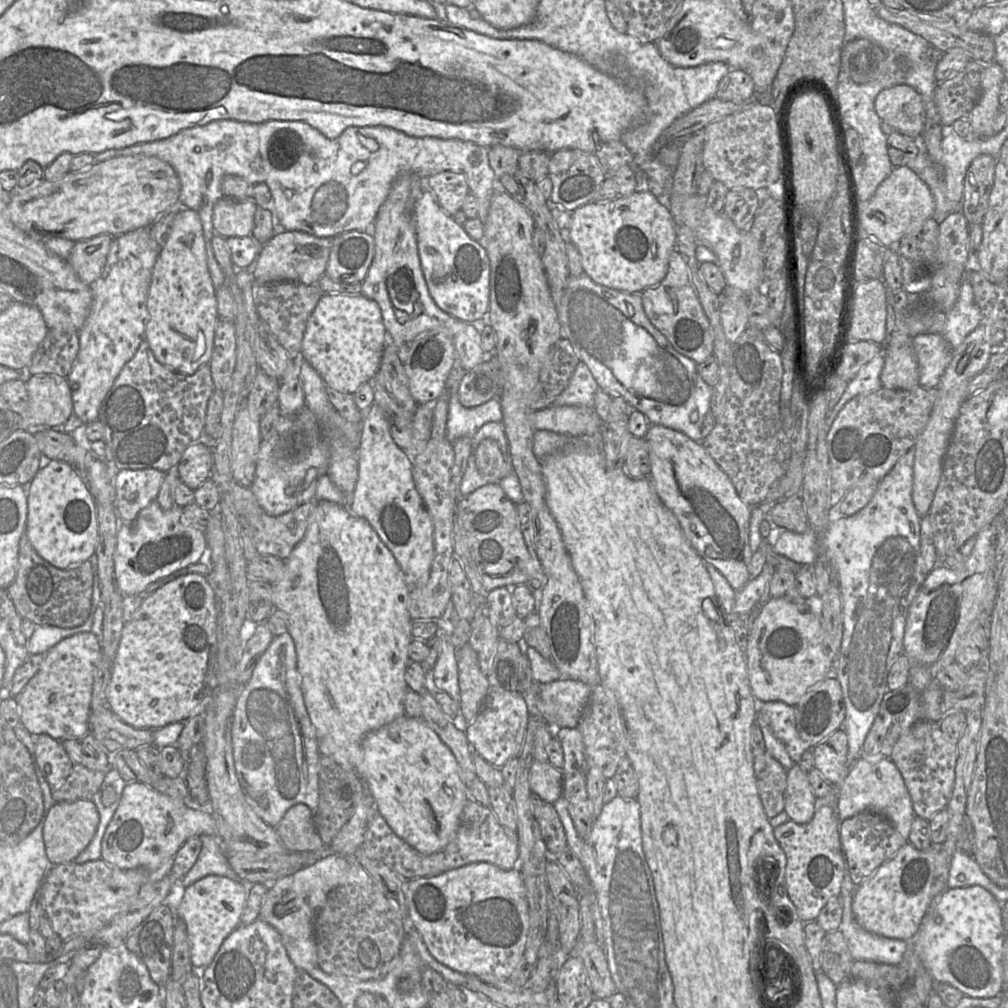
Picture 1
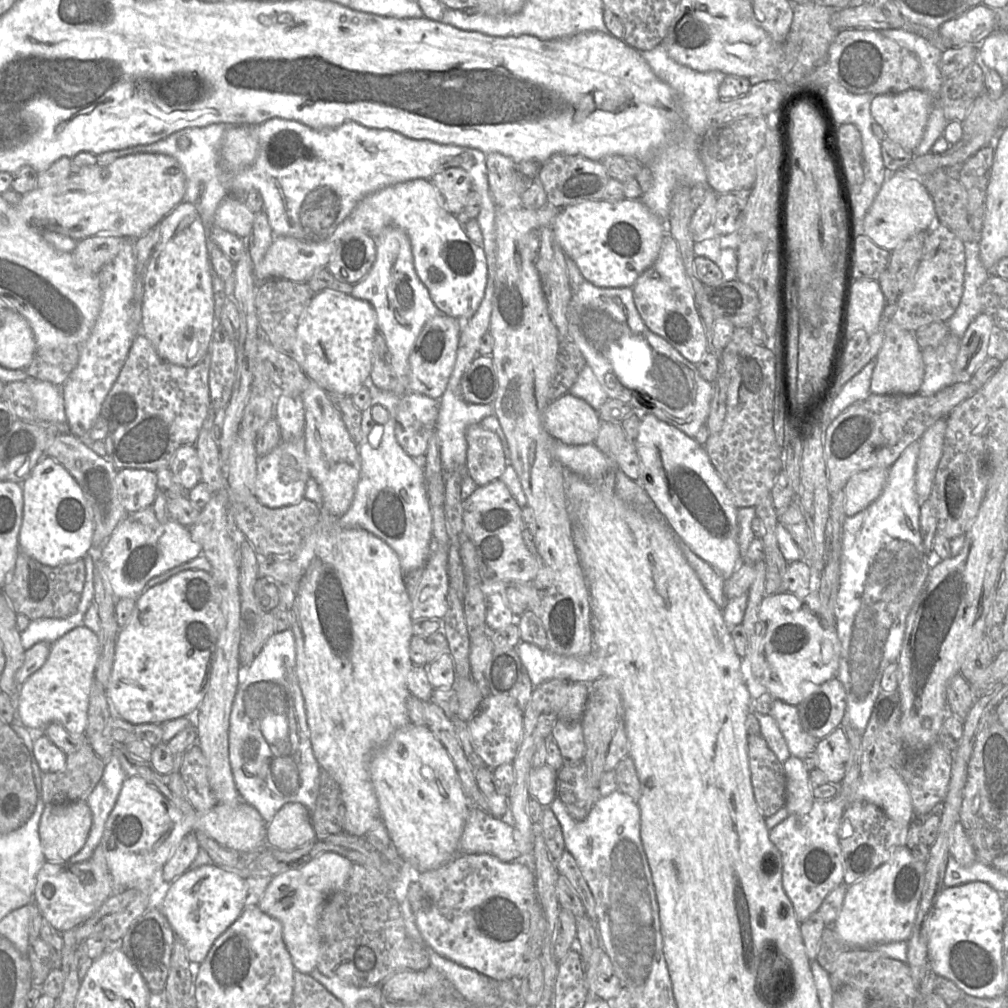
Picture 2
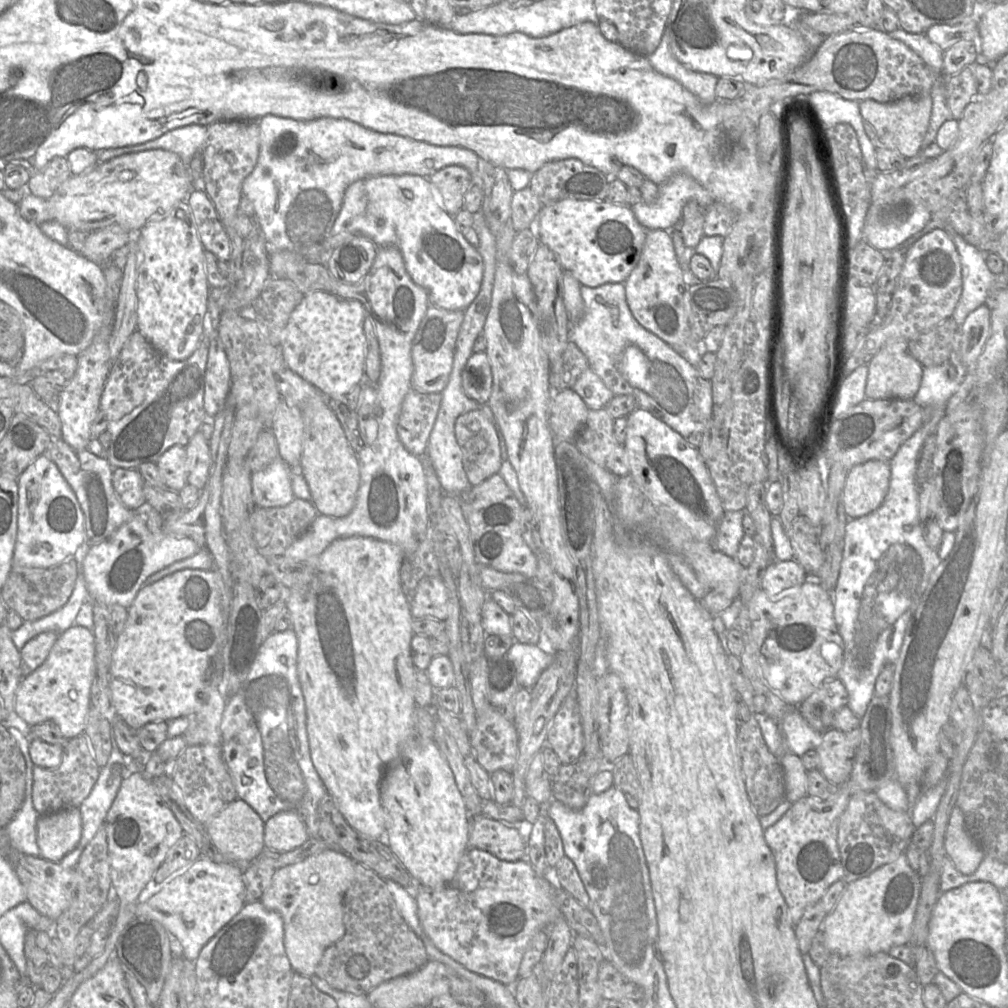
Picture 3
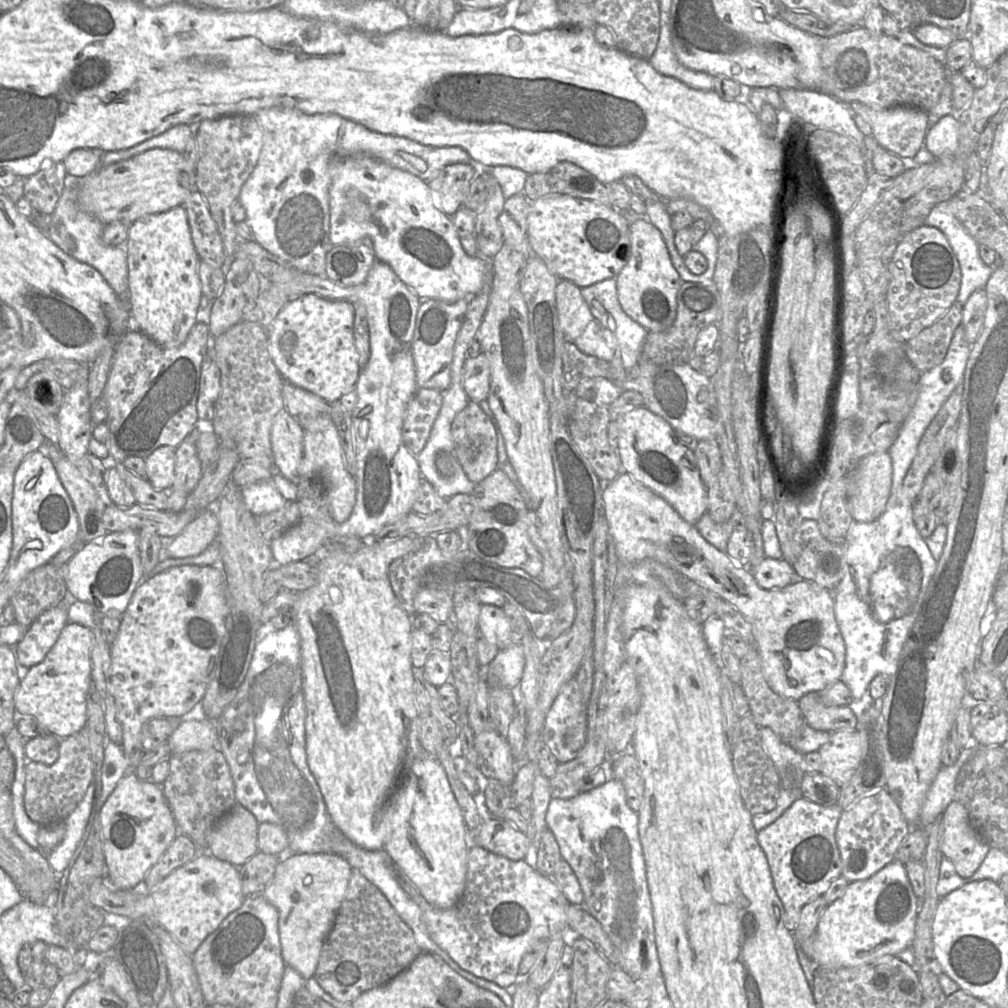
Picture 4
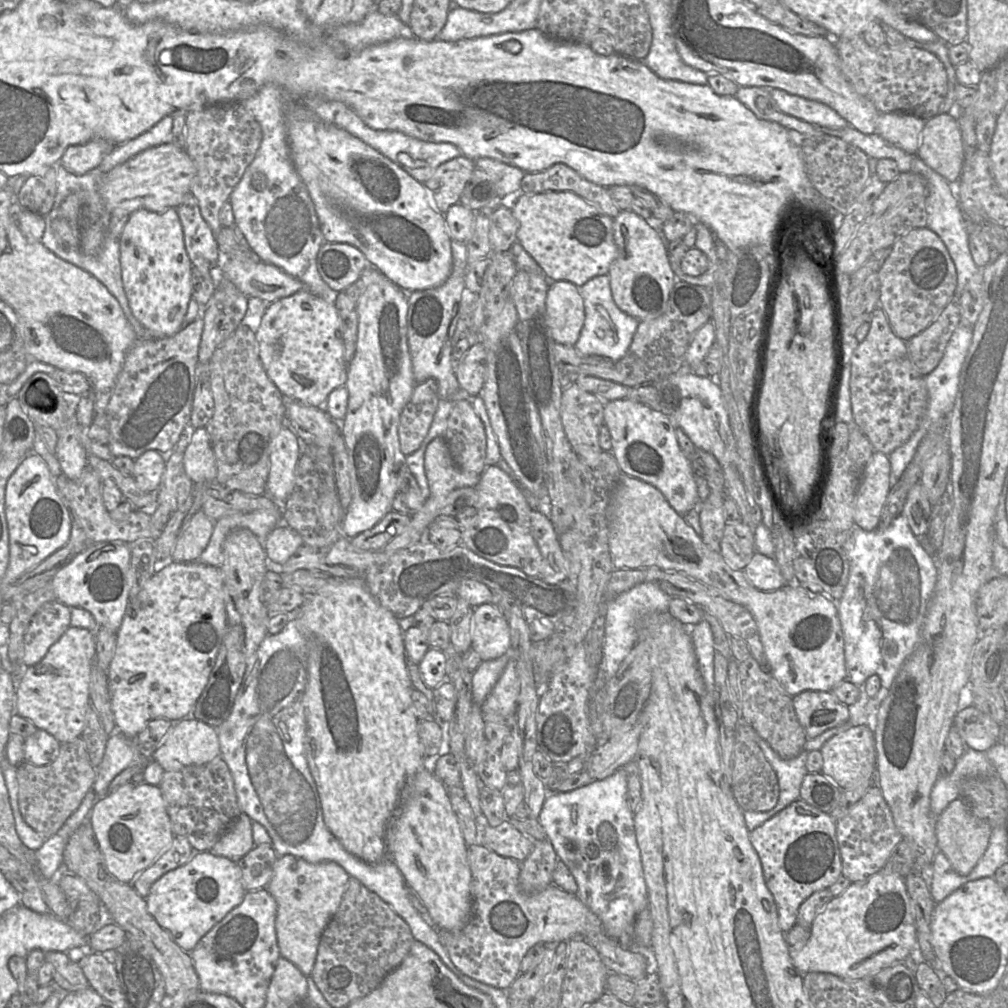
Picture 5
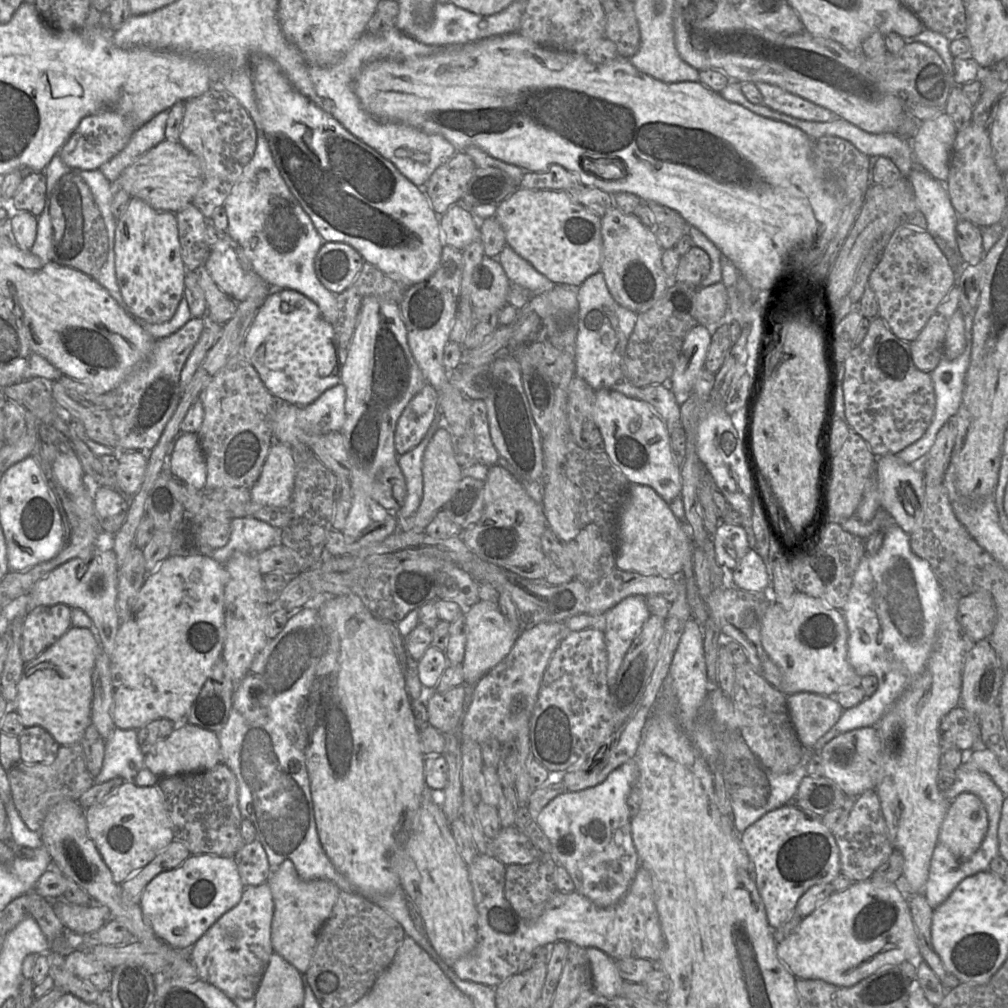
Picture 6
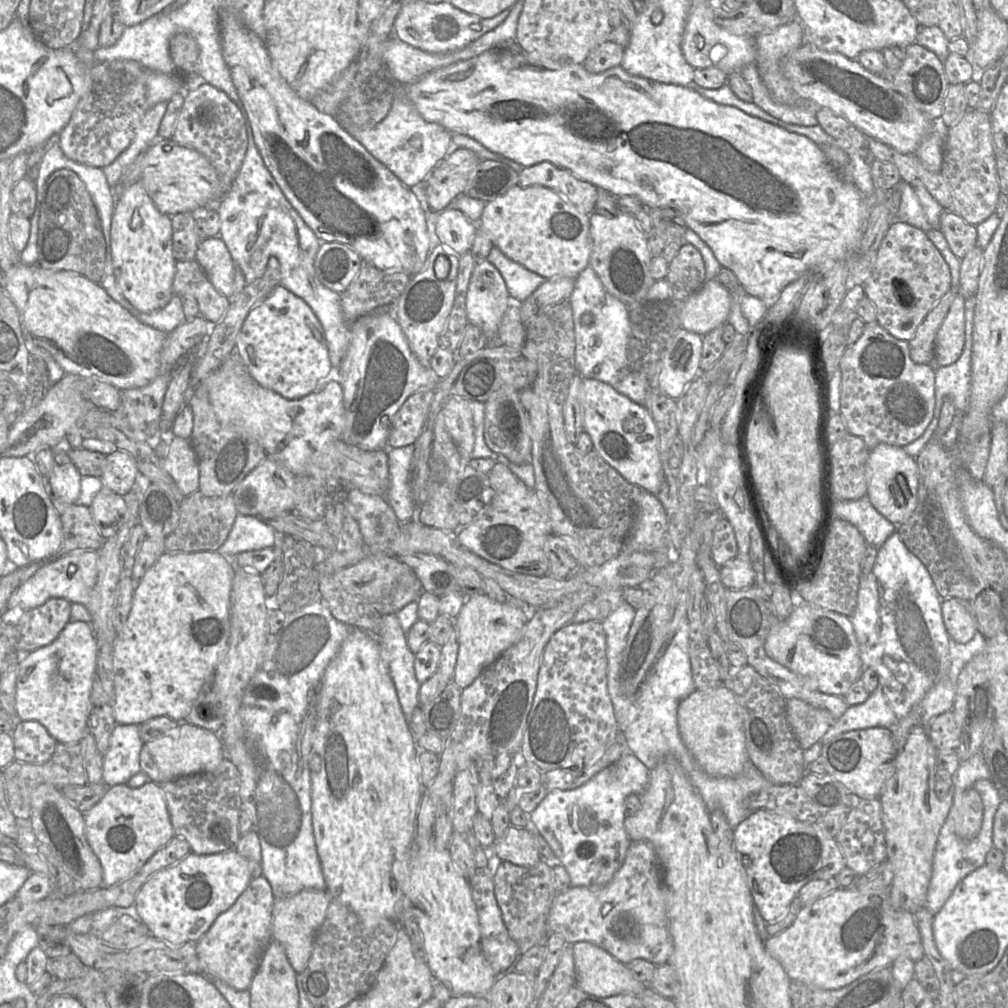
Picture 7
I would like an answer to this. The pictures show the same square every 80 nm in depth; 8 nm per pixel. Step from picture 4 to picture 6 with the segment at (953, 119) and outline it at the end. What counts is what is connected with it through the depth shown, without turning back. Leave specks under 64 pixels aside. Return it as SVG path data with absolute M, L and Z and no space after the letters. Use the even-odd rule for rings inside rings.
M944 112L919 123L910 139L916 163L932 177L945 184L957 129Z

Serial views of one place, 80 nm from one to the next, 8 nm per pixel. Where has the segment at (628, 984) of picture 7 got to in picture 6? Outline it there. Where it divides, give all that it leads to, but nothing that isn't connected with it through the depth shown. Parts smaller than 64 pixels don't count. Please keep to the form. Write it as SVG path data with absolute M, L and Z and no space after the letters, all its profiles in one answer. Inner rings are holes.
M586 948L590 963L593 991L604 997L620 996L623 979L621 978L616 961L597 948Z

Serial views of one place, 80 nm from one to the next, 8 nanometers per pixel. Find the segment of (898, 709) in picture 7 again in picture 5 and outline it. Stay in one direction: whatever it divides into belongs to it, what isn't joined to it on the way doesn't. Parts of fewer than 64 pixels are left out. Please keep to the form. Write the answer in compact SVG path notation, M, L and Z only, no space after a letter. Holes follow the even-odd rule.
M902 514L898 515L883 530L866 531L854 527L851 532L852 548L849 554L849 577L842 597L835 601L844 638L846 680L862 687L868 677L878 675L881 687L878 693L871 697L865 705L862 710L862 717L849 717L846 722L826 730L819 736L812 739L807 738L803 747L804 751L820 751L824 743L831 737L854 726L867 724L874 732L876 711L887 696L900 668L920 641L926 610L938 579L937 560L924 549L920 539L912 532L906 517Z

